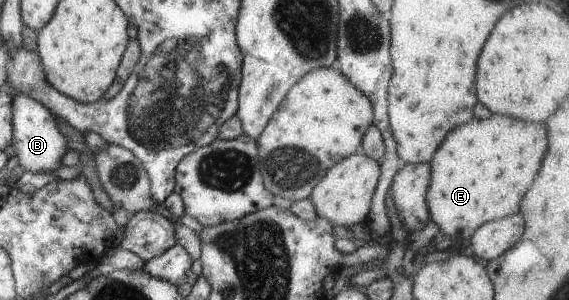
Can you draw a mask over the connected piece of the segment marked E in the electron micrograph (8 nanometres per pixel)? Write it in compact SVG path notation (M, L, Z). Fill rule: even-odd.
M491 114L489 119L473 119L451 129L430 161L431 181L427 190L427 205L440 231L468 244L475 229L491 220L501 219L519 211L521 197L535 181L547 149L547 131L543 123L525 123L513 117Z

